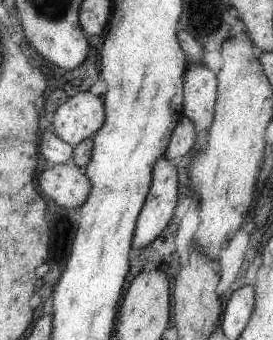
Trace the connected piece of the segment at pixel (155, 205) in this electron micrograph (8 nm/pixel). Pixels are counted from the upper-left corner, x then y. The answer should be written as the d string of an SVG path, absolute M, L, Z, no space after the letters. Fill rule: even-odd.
M160 157L155 163L151 179L151 191L136 224L135 243L137 248L146 247L167 229L179 202L177 163Z

